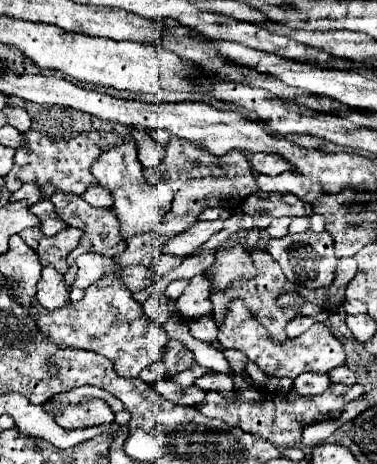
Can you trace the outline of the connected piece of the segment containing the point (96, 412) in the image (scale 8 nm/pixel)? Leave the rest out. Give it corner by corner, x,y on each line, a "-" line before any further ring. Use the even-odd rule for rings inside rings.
85,402
83,406
63,406
61,416
55,422
67,430
91,428
101,424
111,424
115,420
111,408
105,402

